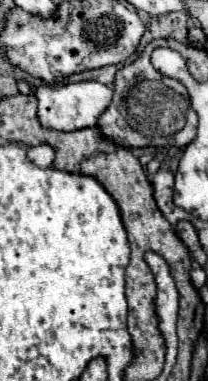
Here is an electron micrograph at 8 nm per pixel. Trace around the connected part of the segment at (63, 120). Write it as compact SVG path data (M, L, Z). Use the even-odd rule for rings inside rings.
M80 81L72 85L38 87L36 99L38 99L38 121L42 123L42 127L70 133L86 127L96 127L98 117L112 101L112 89L98 81Z

